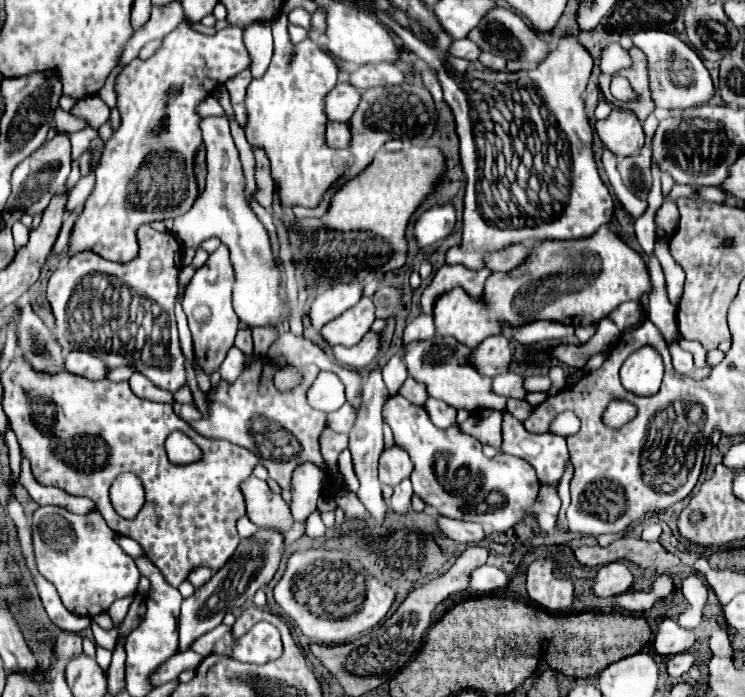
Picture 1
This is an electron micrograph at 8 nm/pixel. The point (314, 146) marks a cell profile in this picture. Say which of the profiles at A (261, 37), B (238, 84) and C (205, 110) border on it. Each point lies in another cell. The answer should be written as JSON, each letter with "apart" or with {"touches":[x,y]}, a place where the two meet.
{"A":{"touches":[273,51]},"B":{"touches":[245,90]},"C":"apart"}

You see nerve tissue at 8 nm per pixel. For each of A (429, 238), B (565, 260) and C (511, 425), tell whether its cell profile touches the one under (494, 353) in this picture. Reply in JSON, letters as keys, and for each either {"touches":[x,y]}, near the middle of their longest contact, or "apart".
{"A":"apart","B":{"touches":[485,338]},"C":"apart"}

